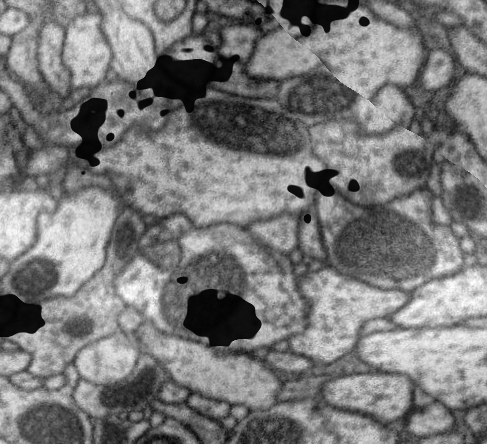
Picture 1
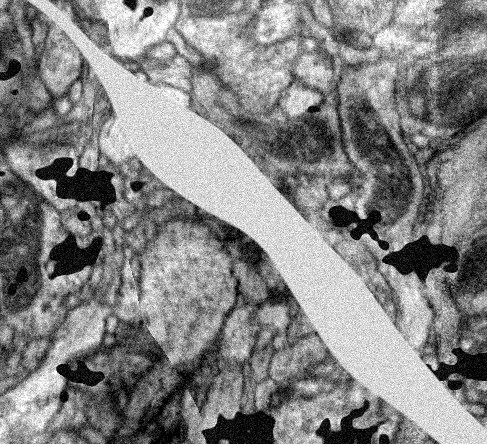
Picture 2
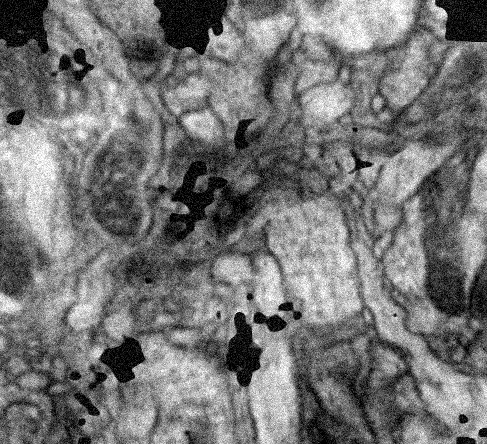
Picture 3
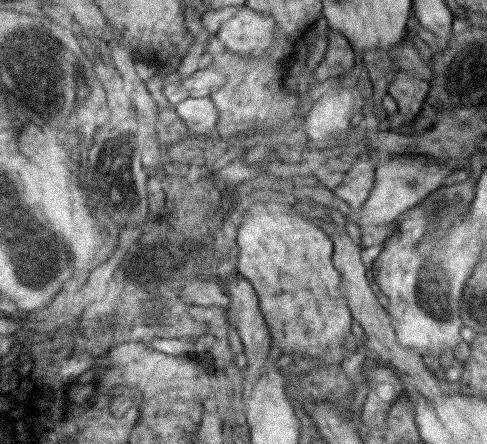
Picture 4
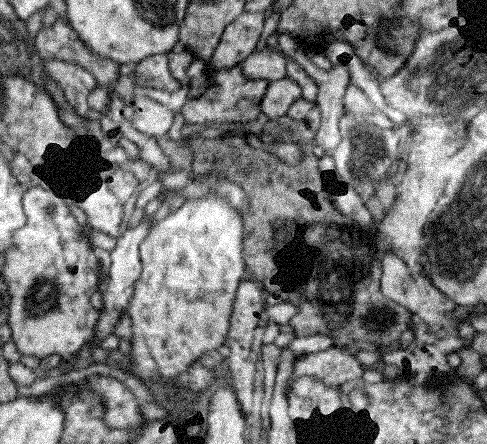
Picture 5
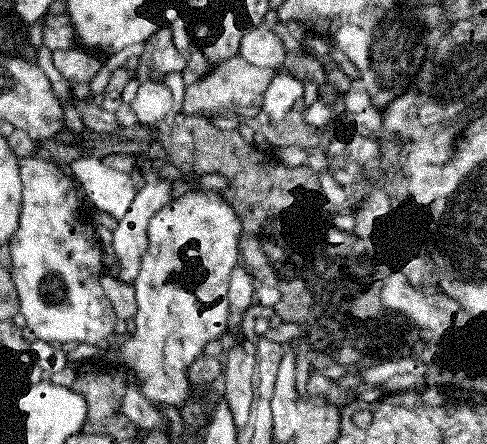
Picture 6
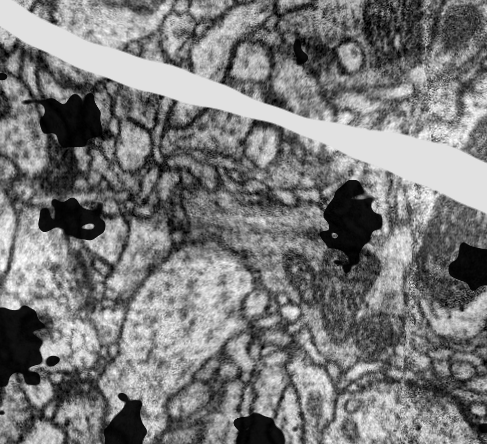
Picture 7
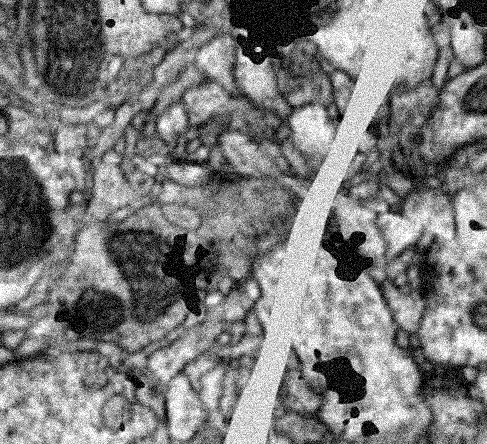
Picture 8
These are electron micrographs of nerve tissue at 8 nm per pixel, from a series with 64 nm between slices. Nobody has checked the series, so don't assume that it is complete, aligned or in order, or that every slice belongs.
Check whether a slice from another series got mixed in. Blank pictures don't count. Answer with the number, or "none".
1

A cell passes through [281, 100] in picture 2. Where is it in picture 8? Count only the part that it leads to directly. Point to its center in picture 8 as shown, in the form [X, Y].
[173, 123]

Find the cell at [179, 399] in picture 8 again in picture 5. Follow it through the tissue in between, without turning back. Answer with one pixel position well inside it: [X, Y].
[282, 436]

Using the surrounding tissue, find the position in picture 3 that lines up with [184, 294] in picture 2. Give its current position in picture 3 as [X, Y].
[313, 239]

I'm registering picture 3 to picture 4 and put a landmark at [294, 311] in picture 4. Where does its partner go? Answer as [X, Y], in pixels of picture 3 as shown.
[310, 291]

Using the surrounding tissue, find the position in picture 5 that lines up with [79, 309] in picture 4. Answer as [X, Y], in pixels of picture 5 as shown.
[412, 304]

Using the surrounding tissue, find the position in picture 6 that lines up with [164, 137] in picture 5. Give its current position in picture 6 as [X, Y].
[165, 118]

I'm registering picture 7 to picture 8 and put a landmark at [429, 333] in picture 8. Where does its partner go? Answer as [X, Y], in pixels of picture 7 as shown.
[89, 342]

